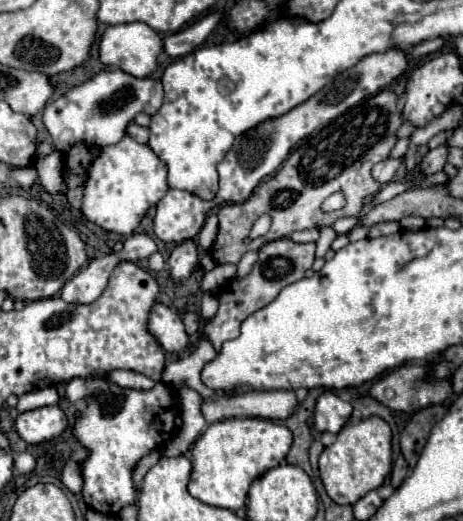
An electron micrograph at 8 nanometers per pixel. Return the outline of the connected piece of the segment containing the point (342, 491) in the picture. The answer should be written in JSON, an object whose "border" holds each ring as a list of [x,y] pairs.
{"border":[[[369,416],[357,424],[347,424],[337,440],[319,458],[319,474],[329,498],[337,504],[355,504],[367,492],[377,490],[391,472],[391,428],[383,418]]]}

